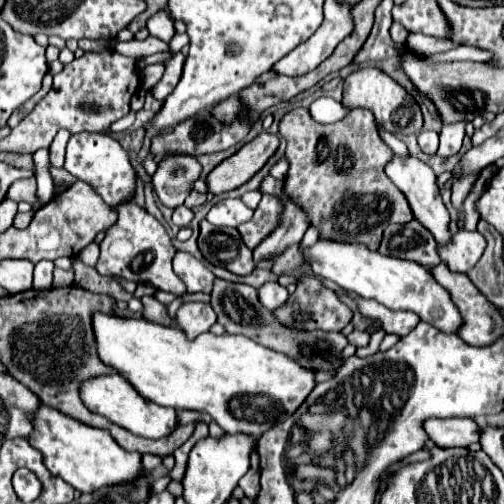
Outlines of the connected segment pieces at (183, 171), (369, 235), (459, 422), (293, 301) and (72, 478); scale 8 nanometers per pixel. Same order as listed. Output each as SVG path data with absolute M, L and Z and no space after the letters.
M167 154L159 160L151 180L161 204L167 208L181 206L193 190L195 180L199 180L201 170L199 160L189 154Z
M295 108L283 116L279 132L287 140L285 152L293 152L285 192L311 212L311 224L319 228L321 236L359 242L377 250L381 234L389 224L413 220L407 198L383 172L393 150L377 134L369 110L355 108L341 122L319 124L307 108Z
M429 418L423 422L425 434L439 448L469 446L479 442L479 426L471 418Z
M303 276L299 280L297 290L291 294L291 298L287 300L287 304L283 308L275 310L275 316L279 316L279 320L283 324L291 324L295 328L307 328L307 330L327 330L327 332L341 332L349 322L353 312L339 300L339 296L321 284L321 280L313 278L313 276Z
M45 404L37 408L31 424L33 432L27 440L35 450L43 454L43 464L47 466L47 470L81 492L93 492L107 484L121 484L133 480L139 472L143 472L141 454L123 450L107 430L85 426Z

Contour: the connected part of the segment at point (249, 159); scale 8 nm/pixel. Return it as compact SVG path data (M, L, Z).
M261 132L255 140L245 144L231 158L223 160L207 176L209 192L223 194L243 186L247 180L253 178L255 172L259 172L267 164L267 160L277 152L277 148L279 148L279 138L269 132Z

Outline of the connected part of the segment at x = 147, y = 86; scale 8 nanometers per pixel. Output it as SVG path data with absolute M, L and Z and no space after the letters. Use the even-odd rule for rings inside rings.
M153 64L153 66L147 66L145 70L141 70L139 72L139 76L141 76L141 88L145 92L149 92L161 80L161 72L163 72L161 64Z

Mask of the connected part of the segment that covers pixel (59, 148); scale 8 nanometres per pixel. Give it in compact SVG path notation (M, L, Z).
M61 130L57 136L55 136L55 140L53 140L53 144L51 144L51 148L49 148L49 152L51 152L51 166L53 168L61 168L63 166L63 160L65 160L65 146L67 146L67 140L69 140L69 132L67 130Z

